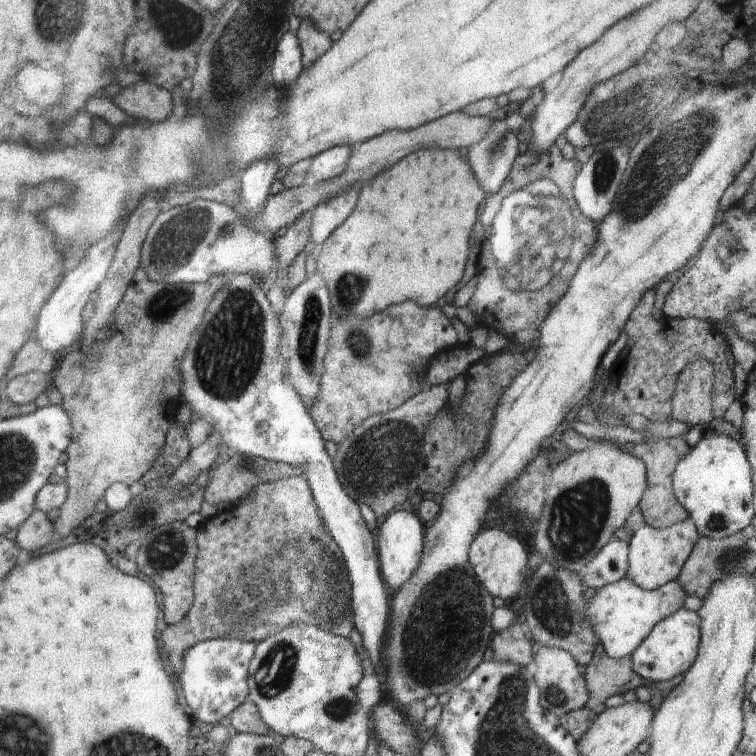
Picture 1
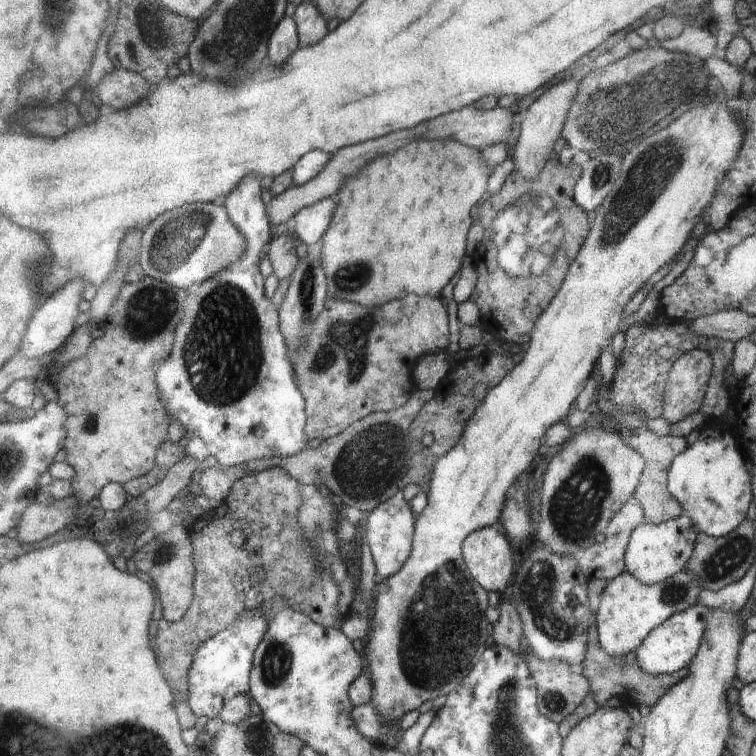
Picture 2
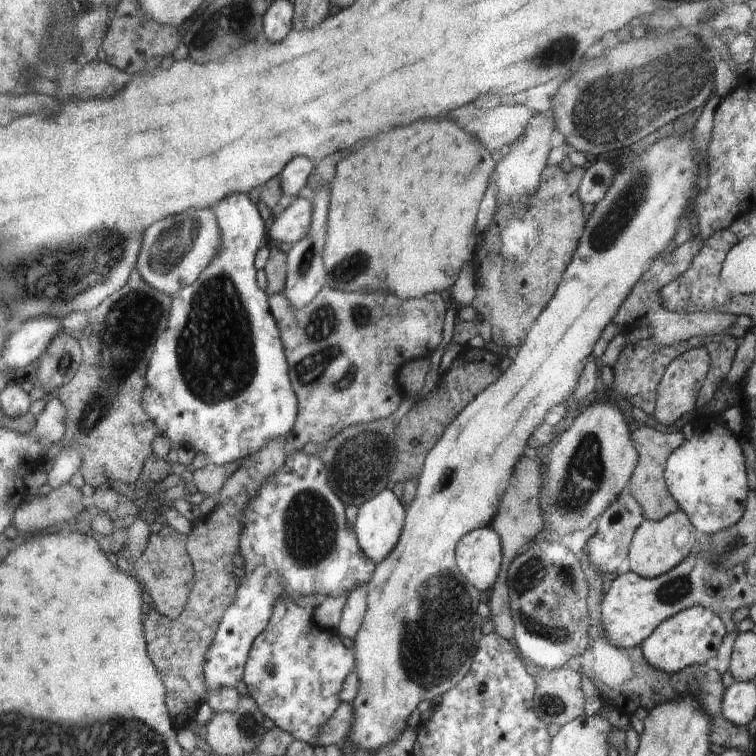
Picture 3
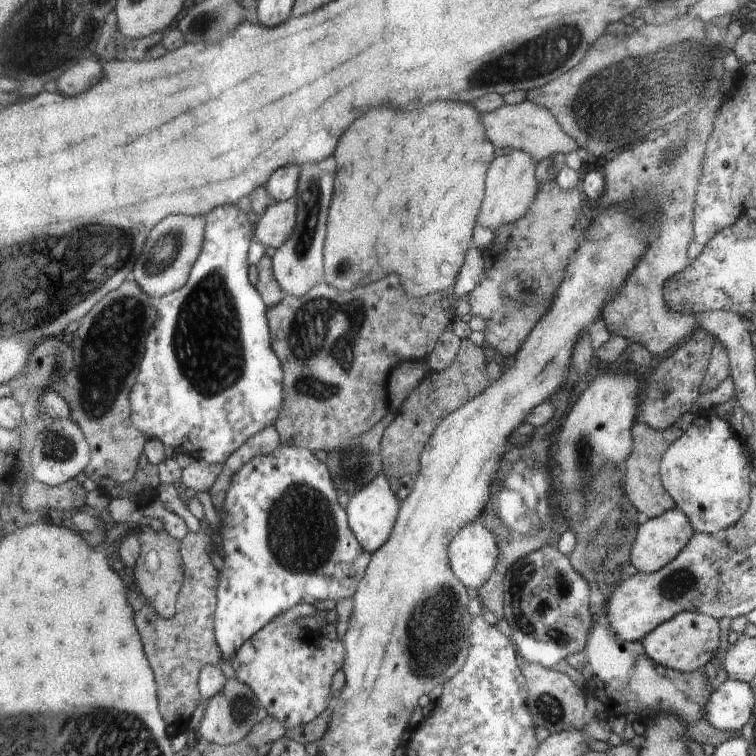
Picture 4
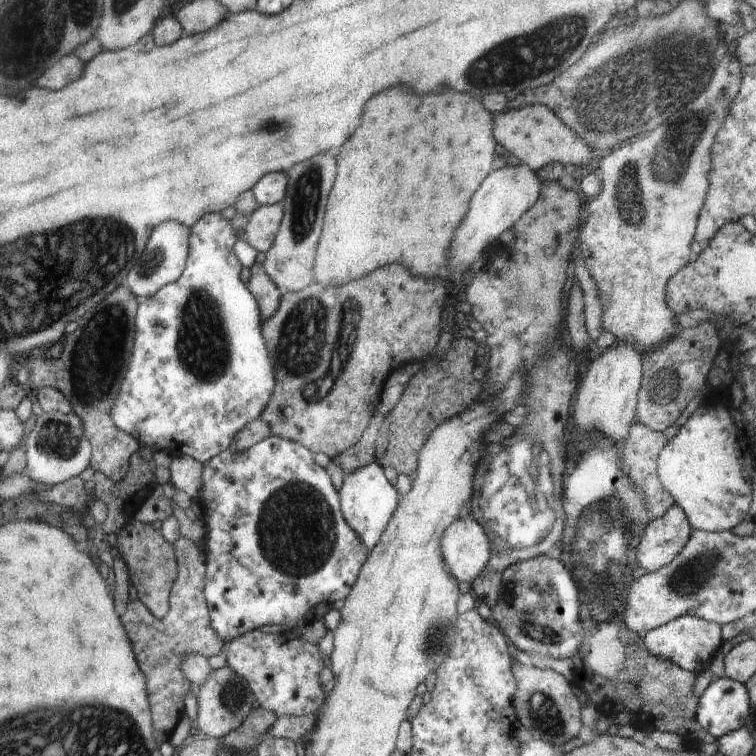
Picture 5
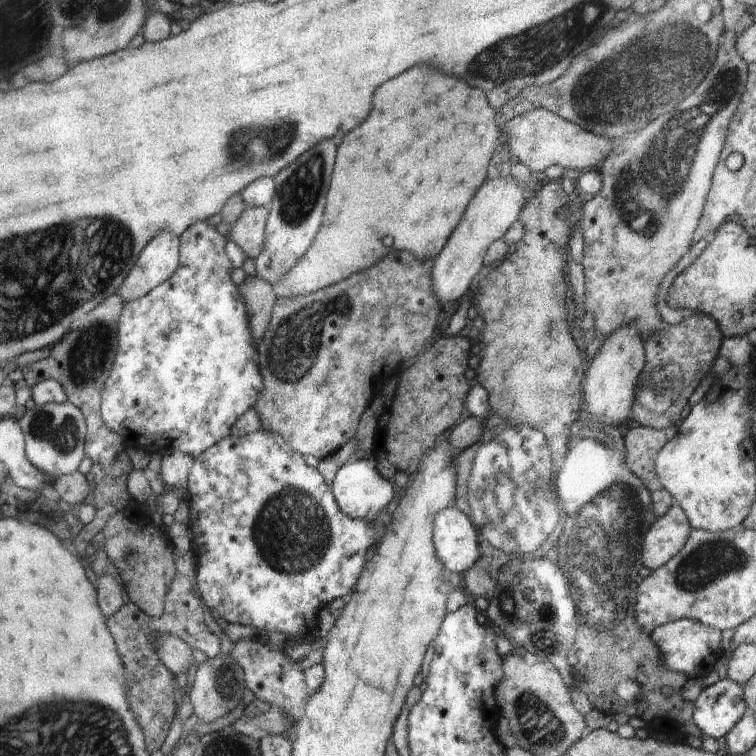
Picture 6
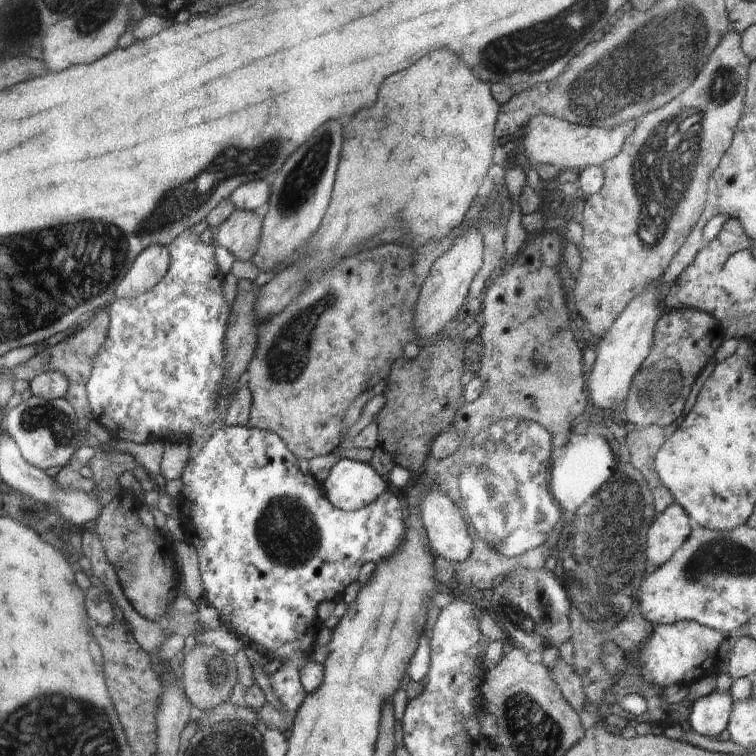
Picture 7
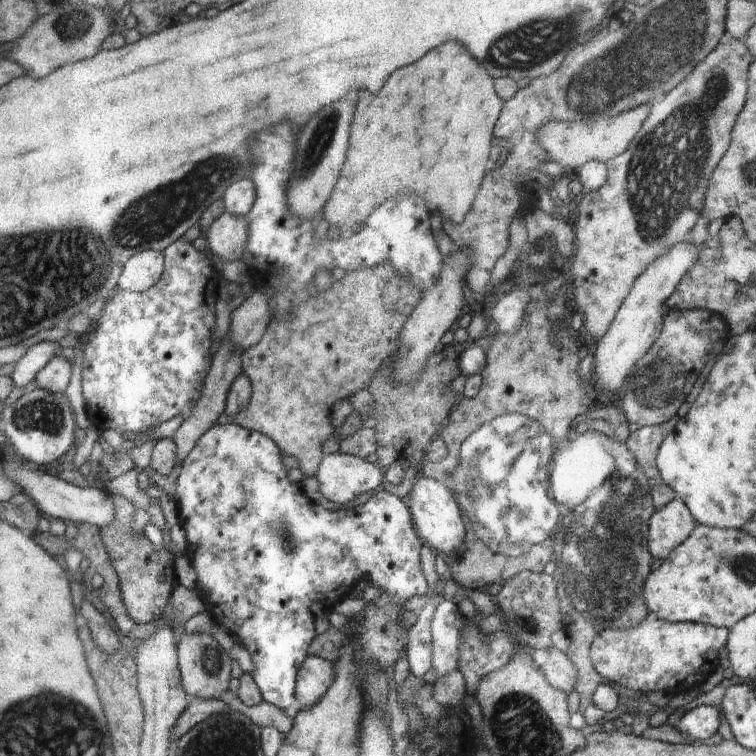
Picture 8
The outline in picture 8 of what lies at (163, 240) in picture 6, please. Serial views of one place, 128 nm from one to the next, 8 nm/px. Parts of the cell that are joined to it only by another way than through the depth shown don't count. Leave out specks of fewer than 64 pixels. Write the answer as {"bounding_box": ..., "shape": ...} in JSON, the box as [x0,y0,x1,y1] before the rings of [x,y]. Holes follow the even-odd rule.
{"bounding_box":[120,249,166,293],"shape":[[[146,249],[136,253],[124,267],[120,289],[141,293],[153,287],[163,276],[166,259],[157,250]]]}

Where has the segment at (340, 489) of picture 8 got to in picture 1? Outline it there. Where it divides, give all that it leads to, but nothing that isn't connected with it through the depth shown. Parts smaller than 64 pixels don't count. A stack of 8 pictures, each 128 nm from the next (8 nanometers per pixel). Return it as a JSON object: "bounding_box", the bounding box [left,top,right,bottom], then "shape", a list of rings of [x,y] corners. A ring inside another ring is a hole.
{"bounding_box":[376,509,424,590],"shape":[[[396,509],[388,514],[388,518],[380,526],[380,533],[376,539],[379,567],[386,584],[398,590],[415,577],[422,562],[424,544],[424,526],[416,518],[416,512]]]}

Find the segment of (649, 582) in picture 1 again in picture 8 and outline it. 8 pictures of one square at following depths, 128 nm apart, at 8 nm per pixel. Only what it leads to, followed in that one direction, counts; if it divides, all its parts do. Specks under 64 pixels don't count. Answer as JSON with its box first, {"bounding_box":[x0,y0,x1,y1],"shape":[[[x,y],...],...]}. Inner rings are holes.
{"bounding_box":[650,499,696,560],"shape":[[[680,499],[655,509],[650,518],[650,551],[654,558],[666,560],[688,537],[696,522],[688,506]]]}

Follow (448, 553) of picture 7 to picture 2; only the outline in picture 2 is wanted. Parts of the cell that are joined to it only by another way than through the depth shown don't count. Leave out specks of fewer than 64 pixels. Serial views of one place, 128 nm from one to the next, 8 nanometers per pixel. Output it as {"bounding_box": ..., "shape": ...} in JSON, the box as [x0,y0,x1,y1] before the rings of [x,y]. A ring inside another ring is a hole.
{"bounding_box":[463,527,514,594],"shape":[[[484,527],[463,542],[463,559],[472,578],[488,592],[504,594],[514,572],[514,554],[498,527]]]}

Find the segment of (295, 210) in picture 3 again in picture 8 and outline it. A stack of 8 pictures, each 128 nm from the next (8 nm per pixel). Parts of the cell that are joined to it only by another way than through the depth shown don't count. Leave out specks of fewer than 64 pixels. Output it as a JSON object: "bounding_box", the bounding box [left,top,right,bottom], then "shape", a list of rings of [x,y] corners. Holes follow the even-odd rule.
{"bounding_box":[203,213,249,261],"shape":[[[222,213],[207,230],[203,230],[207,238],[207,249],[217,254],[223,261],[238,261],[247,252],[247,240],[249,235],[249,222],[245,217],[239,217],[230,213]]]}

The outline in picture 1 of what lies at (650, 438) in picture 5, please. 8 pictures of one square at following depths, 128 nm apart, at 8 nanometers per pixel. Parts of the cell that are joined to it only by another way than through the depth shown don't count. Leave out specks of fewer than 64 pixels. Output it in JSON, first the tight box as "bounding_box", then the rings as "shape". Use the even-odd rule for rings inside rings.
{"bounding_box":[626,437,691,529],"shape":[[[668,437],[660,441],[640,441],[626,446],[630,454],[638,457],[647,467],[647,490],[639,502],[640,510],[645,518],[645,524],[656,529],[665,529],[669,526],[688,520],[690,515],[687,509],[678,501],[674,493],[674,472],[676,465],[691,451],[690,445],[684,438]]]}

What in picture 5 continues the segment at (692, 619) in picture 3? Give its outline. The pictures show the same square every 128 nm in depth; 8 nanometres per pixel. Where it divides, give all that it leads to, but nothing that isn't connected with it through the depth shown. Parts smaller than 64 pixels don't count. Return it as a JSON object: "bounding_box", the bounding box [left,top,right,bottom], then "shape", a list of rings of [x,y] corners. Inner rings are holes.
{"bounding_box":[642,615,722,673],"shape":[[[692,615],[675,618],[674,621],[667,622],[666,625],[652,630],[652,634],[645,634],[642,639],[652,655],[660,657],[661,660],[670,660],[677,667],[691,673],[706,670],[710,666],[714,652],[722,644],[719,624]]]}

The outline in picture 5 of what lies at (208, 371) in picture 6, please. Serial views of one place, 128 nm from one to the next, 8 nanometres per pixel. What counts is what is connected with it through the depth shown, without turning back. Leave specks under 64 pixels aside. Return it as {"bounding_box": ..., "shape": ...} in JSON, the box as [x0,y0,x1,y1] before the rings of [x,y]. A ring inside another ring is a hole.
{"bounding_box":[113,213,275,465],"shape":[[[210,213],[199,218],[191,226],[190,238],[190,256],[187,258],[187,266],[183,270],[182,276],[178,281],[164,285],[154,297],[139,299],[138,313],[136,313],[136,340],[135,353],[132,354],[128,365],[128,372],[125,383],[121,388],[121,395],[117,400],[118,404],[114,407],[113,417],[115,423],[120,429],[125,430],[134,438],[137,438],[142,446],[149,446],[154,452],[159,450],[169,450],[170,455],[178,457],[179,455],[188,455],[204,465],[217,454],[230,448],[232,440],[236,433],[240,432],[246,425],[256,419],[262,418],[263,410],[272,398],[275,387],[274,368],[272,368],[271,354],[265,343],[265,338],[260,334],[260,309],[258,300],[244,286],[240,280],[242,266],[232,250],[236,238],[236,232],[232,230],[230,219],[226,219],[221,213]]]}

